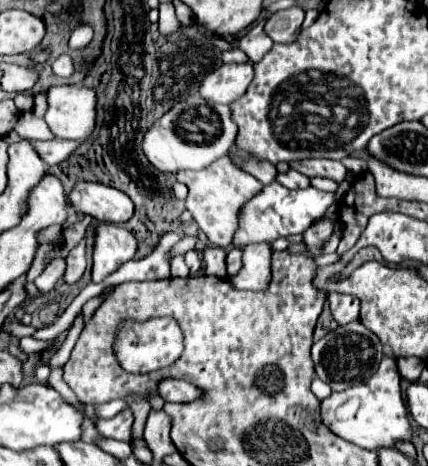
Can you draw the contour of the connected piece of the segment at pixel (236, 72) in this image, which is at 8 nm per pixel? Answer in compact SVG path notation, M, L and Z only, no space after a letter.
M251 63L221 65L203 79L201 95L211 103L229 105L247 91L253 75Z

